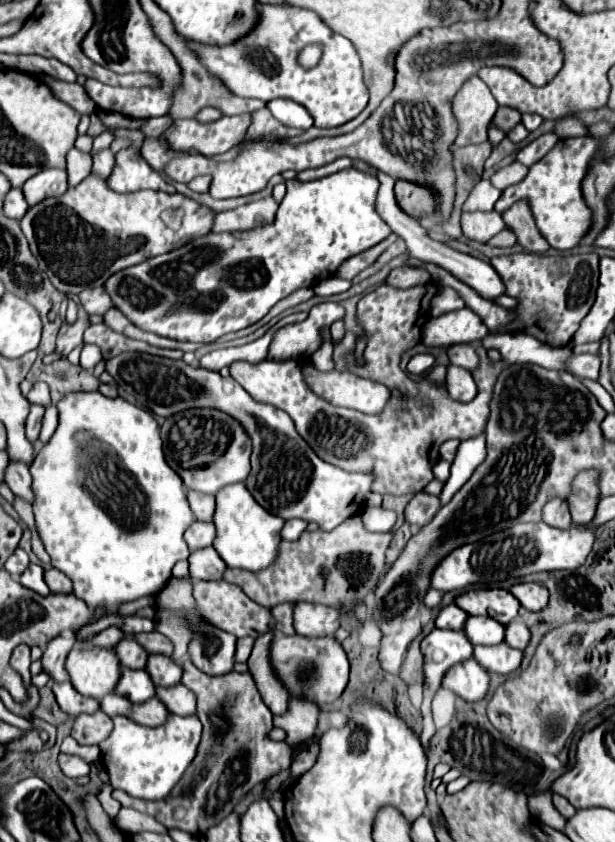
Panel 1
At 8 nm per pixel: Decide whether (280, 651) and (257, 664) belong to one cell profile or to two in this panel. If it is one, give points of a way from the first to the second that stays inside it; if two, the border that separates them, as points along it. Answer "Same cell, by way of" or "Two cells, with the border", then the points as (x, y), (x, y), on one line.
Two cells, with the border (277, 634), (269, 648), (269, 662), (271, 662), (273, 670), (276, 672), (277, 678), (280, 678), (285, 690), (289, 691), (291, 698)

